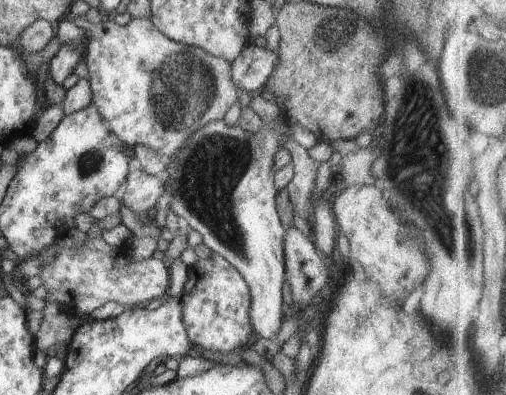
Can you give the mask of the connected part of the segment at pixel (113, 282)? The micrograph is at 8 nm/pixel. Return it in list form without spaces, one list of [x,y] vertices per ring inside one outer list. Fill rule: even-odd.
[[[88,236],[80,249],[63,248],[60,255],[46,265],[39,275],[48,288],[46,301],[58,302],[74,315],[89,314],[108,301],[116,301],[126,308],[136,308],[156,297],[166,295],[170,289],[170,273],[162,260],[150,258],[133,262],[120,255],[117,247],[112,247],[103,238]]]

